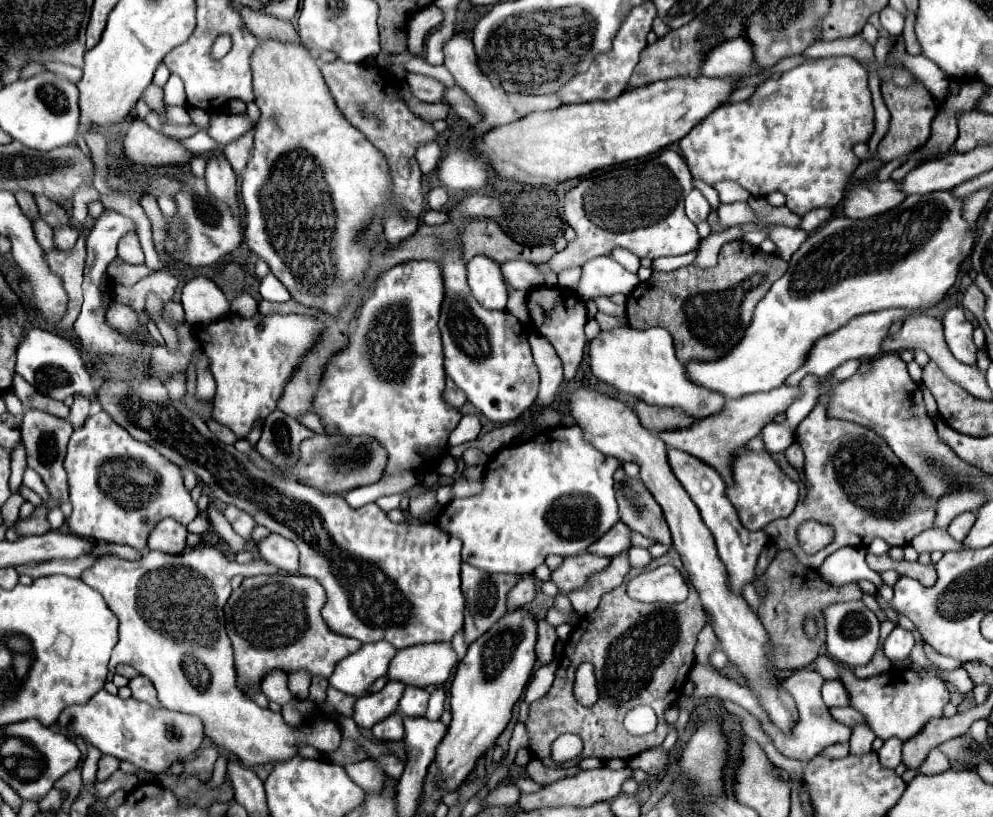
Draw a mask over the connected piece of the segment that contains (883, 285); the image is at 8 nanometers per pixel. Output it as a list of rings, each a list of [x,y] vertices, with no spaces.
[[[951,192],[913,194],[901,206],[871,220],[835,216],[819,230],[811,232],[801,248],[791,256],[787,274],[779,278],[771,286],[771,292],[767,292],[767,296],[757,304],[751,328],[747,328],[739,348],[733,348],[723,356],[723,360],[713,360],[711,364],[687,364],[689,378],[699,386],[725,394],[727,398],[779,388],[789,374],[805,364],[809,350],[821,336],[839,330],[851,318],[885,308],[929,308],[939,302],[955,284],[963,260],[973,250],[973,236],[977,236],[975,226],[963,218],[963,198],[957,198]]]

